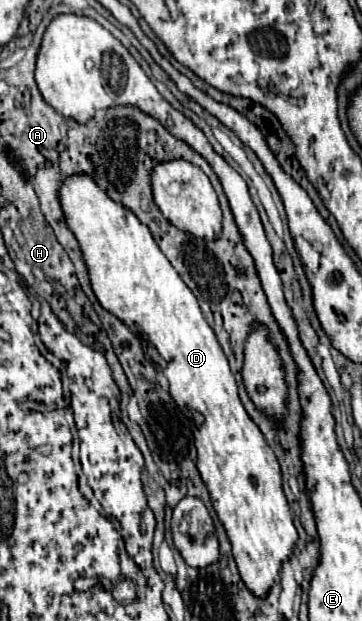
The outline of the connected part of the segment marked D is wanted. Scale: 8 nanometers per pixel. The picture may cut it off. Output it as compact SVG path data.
M72 174L64 178L64 182L60 184L60 206L66 218L66 226L72 230L82 248L92 290L102 308L120 318L130 330L140 334L144 338L144 346L154 346L166 360L162 372L168 378L172 400L194 420L192 434L198 448L198 470L210 492L212 506L230 538L232 556L236 560L240 578L244 580L248 590L252 590L252 594L266 598L270 588L278 580L282 564L292 556L296 548L298 530L294 526L294 518L282 490L280 464L238 398L236 380L230 372L228 358L224 356L214 330L206 322L192 290L184 284L168 258L156 246L156 240L152 238L148 226L144 226L126 206L112 202L112 198L104 194L104 188L100 188L92 176Z

